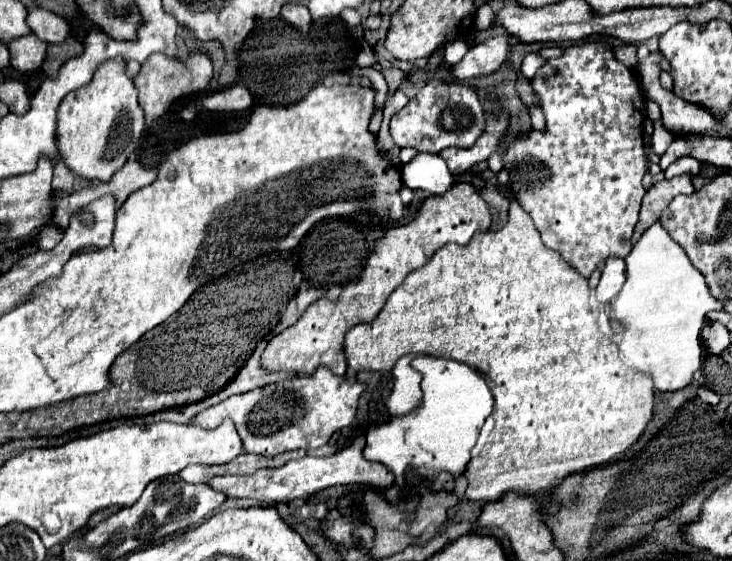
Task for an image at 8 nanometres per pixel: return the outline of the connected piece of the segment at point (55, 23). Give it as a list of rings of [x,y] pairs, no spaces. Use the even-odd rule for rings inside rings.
[[[31,8],[27,14],[27,24],[31,32],[51,44],[61,44],[69,34],[69,24],[61,16],[43,8]]]

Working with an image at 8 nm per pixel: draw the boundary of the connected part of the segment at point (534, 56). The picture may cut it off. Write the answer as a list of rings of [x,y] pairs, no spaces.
[[[529,53],[522,61],[520,71],[526,78],[531,78],[537,74],[539,66],[543,66],[547,60],[541,58],[537,53]]]

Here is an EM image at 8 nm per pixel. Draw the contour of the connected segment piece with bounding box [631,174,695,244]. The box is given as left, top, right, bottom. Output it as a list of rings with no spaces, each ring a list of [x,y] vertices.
[[[681,174],[675,176],[671,180],[661,180],[655,182],[645,198],[643,198],[643,206],[641,206],[641,218],[635,226],[635,232],[631,236],[631,242],[635,244],[639,240],[639,236],[659,220],[659,214],[667,208],[667,204],[677,196],[677,194],[693,194],[695,188],[691,184],[691,176],[689,174]]]

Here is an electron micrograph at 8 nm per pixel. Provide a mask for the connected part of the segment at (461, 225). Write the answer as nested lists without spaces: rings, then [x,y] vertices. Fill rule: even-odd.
[[[457,182],[443,194],[427,196],[417,212],[417,216],[403,226],[393,226],[377,242],[373,254],[367,258],[367,266],[359,278],[351,280],[339,298],[331,300],[323,296],[313,302],[303,316],[271,338],[263,352],[263,368],[269,372],[295,370],[297,374],[311,374],[317,366],[325,364],[339,376],[347,372],[345,360],[345,334],[355,324],[373,320],[385,306],[389,294],[403,282],[407,274],[421,268],[441,246],[449,242],[467,244],[475,232],[485,232],[491,226],[491,212],[483,196],[467,182]]]

